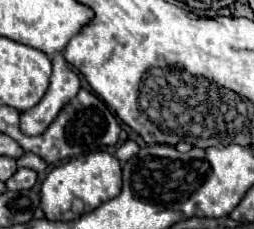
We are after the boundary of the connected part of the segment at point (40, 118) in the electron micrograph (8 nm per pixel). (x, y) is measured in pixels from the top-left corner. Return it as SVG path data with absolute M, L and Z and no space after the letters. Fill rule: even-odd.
M61 54L53 58L53 74L51 74L51 86L45 92L43 100L31 108L29 112L21 114L19 128L27 136L41 136L49 124L57 118L61 108L79 92L79 78L77 74L67 68L67 62Z

